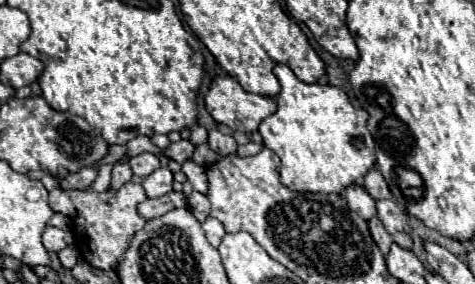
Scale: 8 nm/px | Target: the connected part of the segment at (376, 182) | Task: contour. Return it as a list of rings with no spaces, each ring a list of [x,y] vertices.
[[[371,169],[365,179],[363,179],[363,187],[369,191],[369,195],[373,199],[391,199],[391,191],[383,179],[383,175],[377,169]]]

